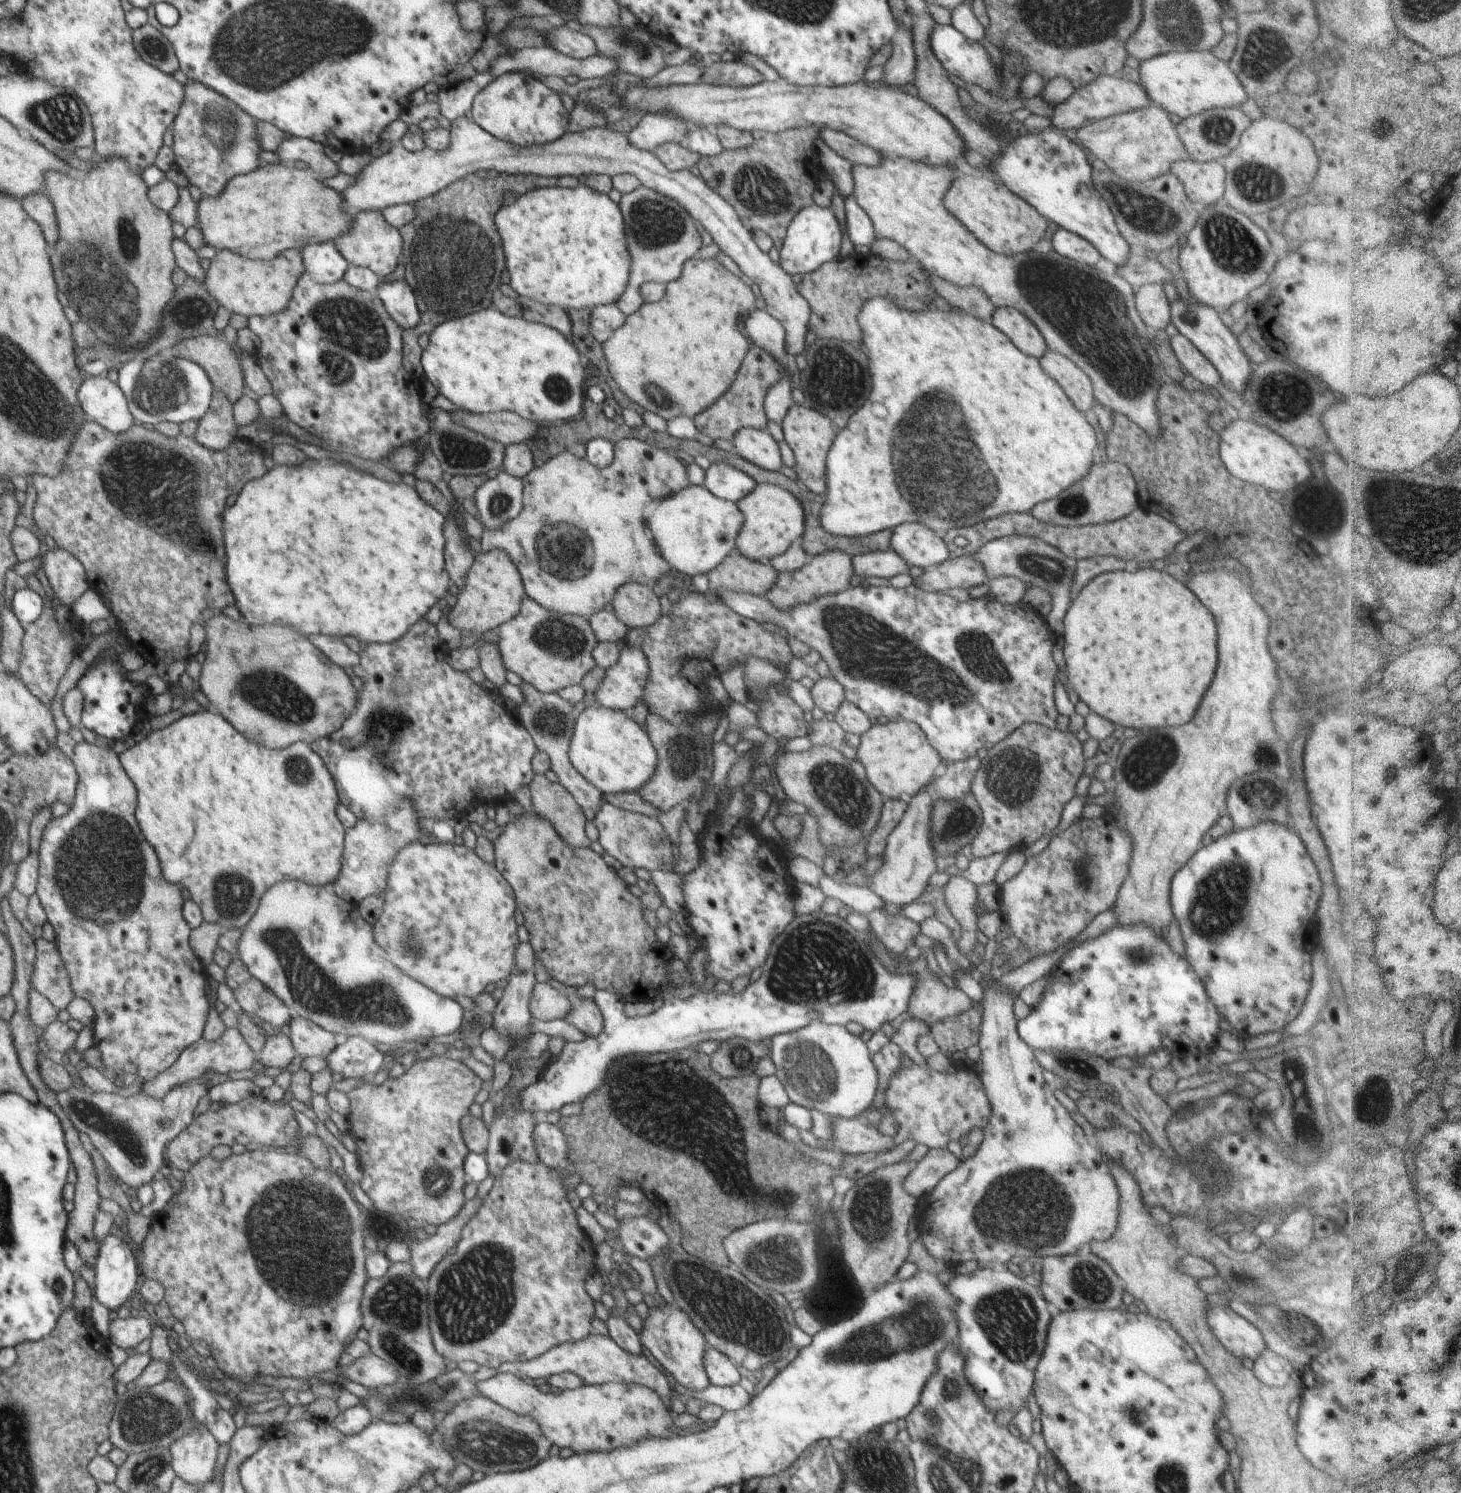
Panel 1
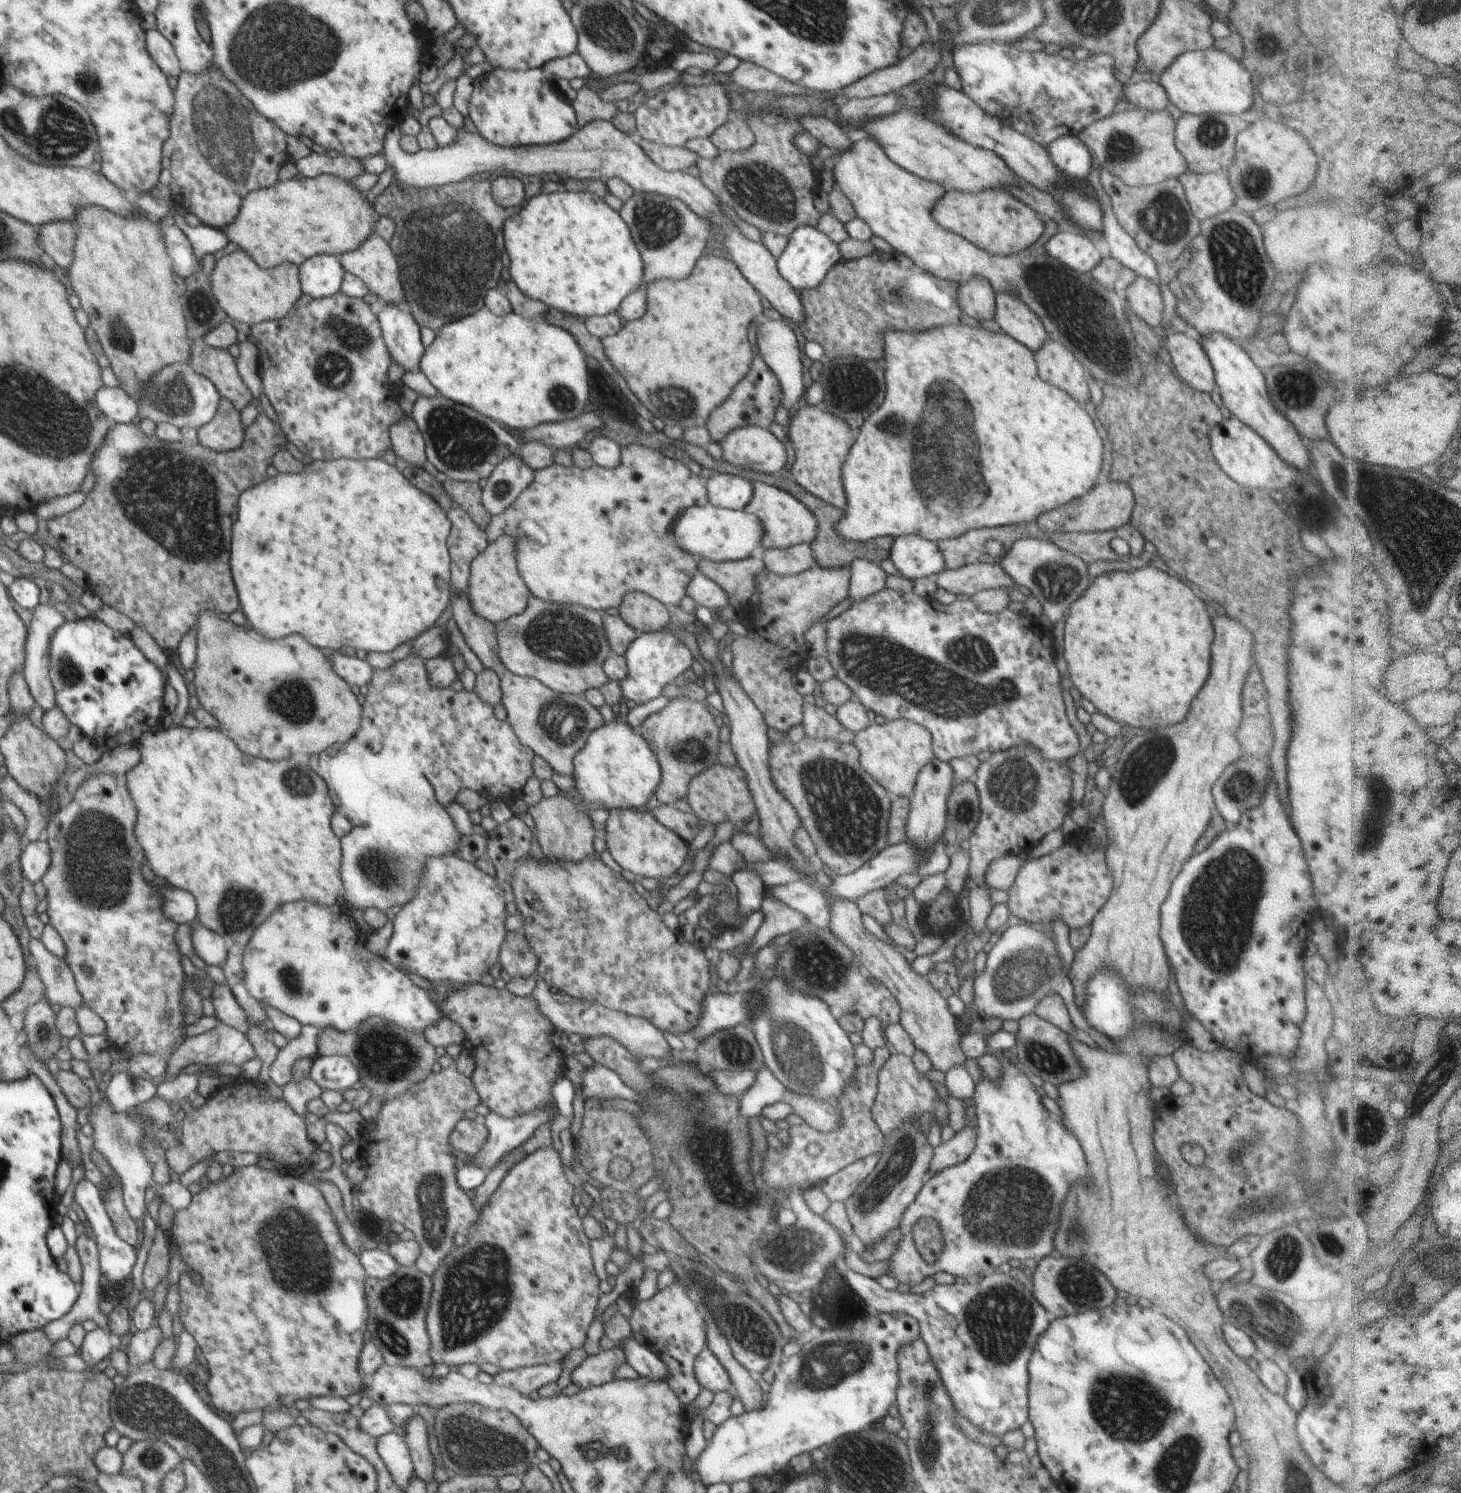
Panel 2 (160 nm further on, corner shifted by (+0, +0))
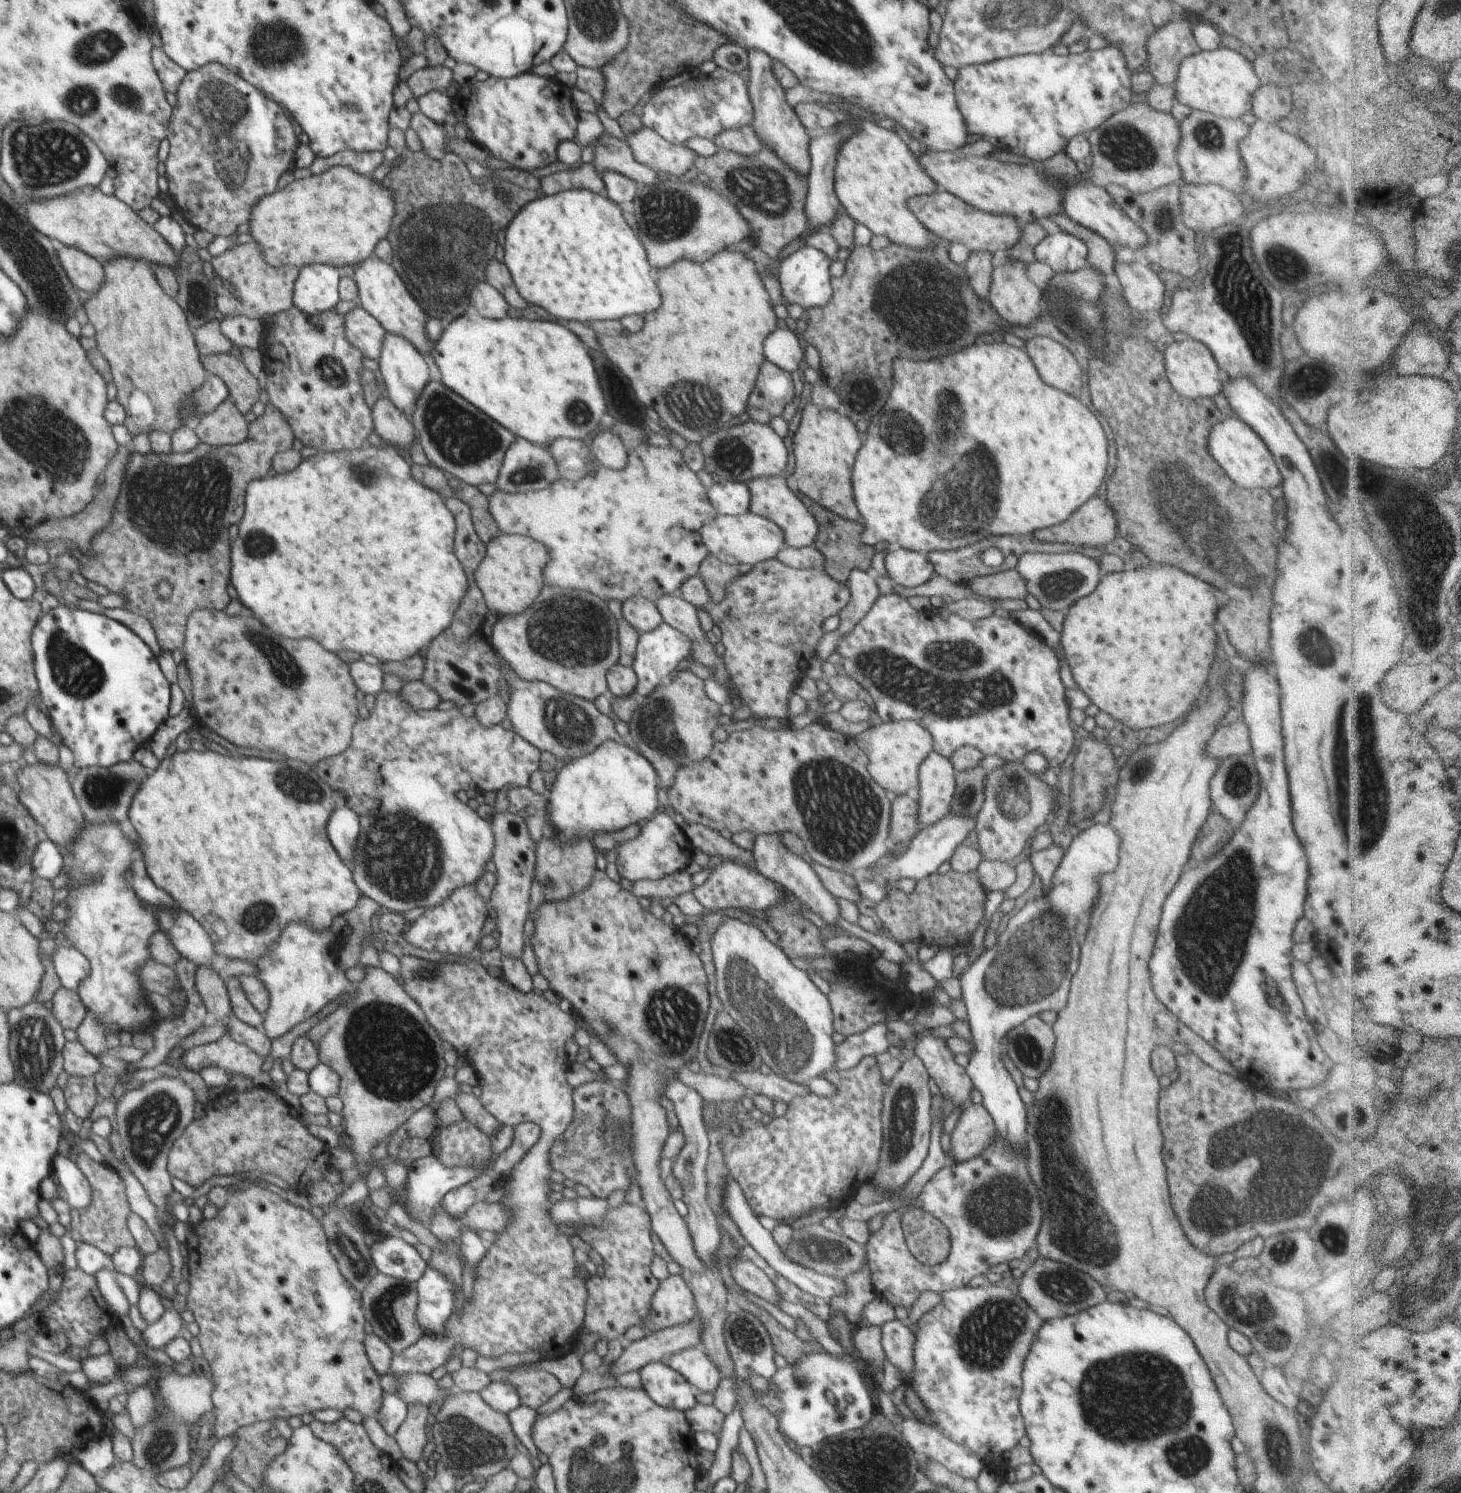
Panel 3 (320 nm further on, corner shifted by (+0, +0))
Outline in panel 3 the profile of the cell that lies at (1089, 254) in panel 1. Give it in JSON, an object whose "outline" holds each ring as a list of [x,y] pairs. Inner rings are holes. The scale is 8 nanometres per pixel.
{"outline":[[[1061,231],[1047,235],[1034,249],[1035,260],[1046,262],[1056,273],[1074,272],[1087,264],[1087,246],[1075,236]]]}

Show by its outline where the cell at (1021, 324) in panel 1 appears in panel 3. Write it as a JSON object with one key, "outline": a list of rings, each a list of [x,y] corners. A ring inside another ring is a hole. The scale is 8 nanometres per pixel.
{"outline":[[[1010,261],[992,271],[988,301],[1008,324],[1027,326],[1040,318],[1043,294],[1026,275],[1027,265]]]}

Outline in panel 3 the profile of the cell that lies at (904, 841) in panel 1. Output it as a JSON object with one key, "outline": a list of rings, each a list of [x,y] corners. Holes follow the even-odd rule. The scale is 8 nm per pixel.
{"outline":[[[936,751],[922,761],[919,768],[919,790],[915,794],[919,802],[920,828],[943,819],[951,810],[956,790],[956,770],[949,757]]]}

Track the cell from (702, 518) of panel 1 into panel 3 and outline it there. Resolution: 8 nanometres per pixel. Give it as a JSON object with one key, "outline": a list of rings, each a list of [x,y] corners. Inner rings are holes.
{"outline":[[[750,511],[741,515],[718,514],[712,522],[703,524],[699,532],[709,554],[729,565],[743,564],[753,567],[776,558],[777,554],[787,546],[785,534],[777,524]]]}

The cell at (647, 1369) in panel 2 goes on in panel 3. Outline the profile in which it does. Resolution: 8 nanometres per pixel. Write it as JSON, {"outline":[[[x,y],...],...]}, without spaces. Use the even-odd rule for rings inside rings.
{"outline":[[[648,1363],[639,1370],[642,1388],[661,1407],[686,1411],[694,1407],[696,1388],[664,1363]]]}

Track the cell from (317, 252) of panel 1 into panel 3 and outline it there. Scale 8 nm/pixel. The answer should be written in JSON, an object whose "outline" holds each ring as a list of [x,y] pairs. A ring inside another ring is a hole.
{"outline":[[[323,264],[301,267],[295,280],[293,306],[307,315],[319,315],[334,309],[341,300],[340,279],[336,267]]]}

